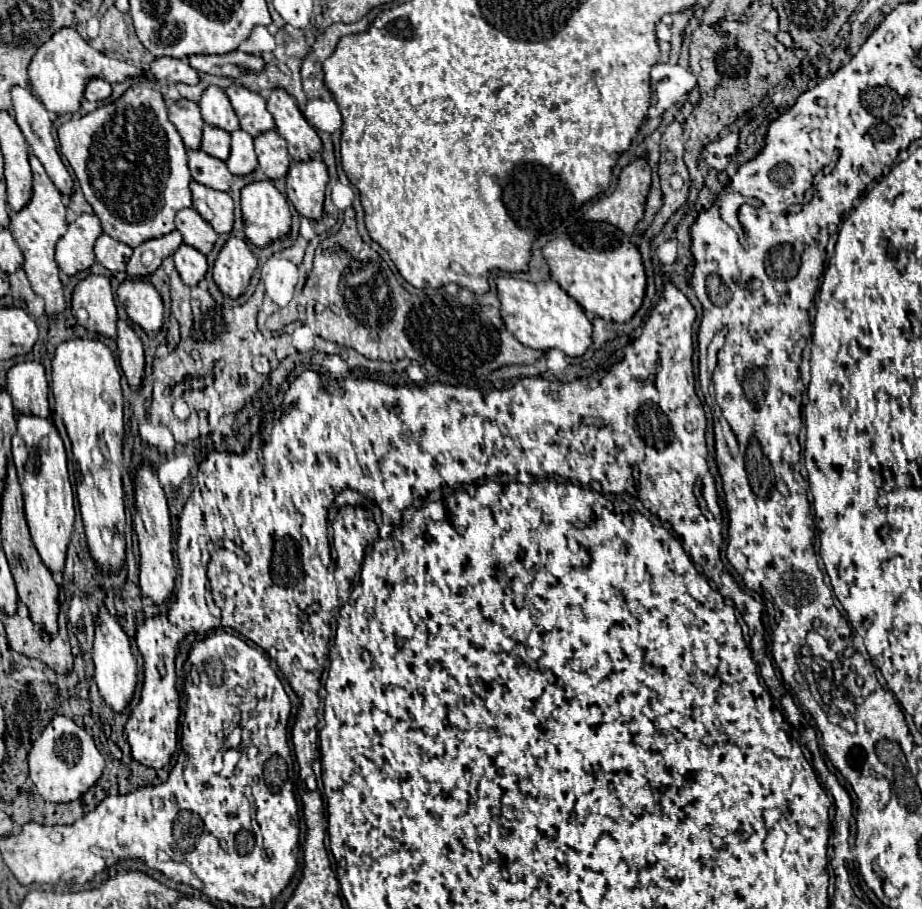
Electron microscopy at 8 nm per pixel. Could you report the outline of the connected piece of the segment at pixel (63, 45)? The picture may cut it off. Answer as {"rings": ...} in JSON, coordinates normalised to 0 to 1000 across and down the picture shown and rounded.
{"rings":[[[67,30],[65,34],[61,34],[48,50],[41,52],[41,56],[37,58],[30,72],[30,85],[33,85],[37,105],[48,113],[52,122],[59,122],[63,127],[80,124],[87,120],[91,96],[102,85],[115,87],[117,91],[130,91],[137,85],[152,85],[152,83],[154,83],[154,76],[148,76],[137,67],[128,67],[117,63],[111,56],[104,56],[78,30]]]}

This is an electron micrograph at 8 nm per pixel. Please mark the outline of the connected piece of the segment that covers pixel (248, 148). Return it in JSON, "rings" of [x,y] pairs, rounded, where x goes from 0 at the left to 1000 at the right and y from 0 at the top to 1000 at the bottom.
{"rings":[[[262,142],[252,144],[252,164],[249,164],[249,173],[245,177],[249,190],[254,193],[269,193],[271,188],[278,186],[280,177],[278,177],[278,168],[275,168],[275,157],[273,157],[273,149],[269,149]]]}

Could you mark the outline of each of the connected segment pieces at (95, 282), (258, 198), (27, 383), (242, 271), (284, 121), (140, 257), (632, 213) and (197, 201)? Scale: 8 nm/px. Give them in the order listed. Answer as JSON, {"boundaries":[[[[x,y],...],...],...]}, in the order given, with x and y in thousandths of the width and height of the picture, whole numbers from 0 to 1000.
{"boundaries":[[[[93,303],[78,322],[78,347],[85,358],[115,371],[126,371],[126,336],[119,307],[113,303]]],[[[291,197],[262,208],[262,237],[265,256],[278,272],[289,272],[315,254],[312,221]]],[[[24,397],[9,406],[7,428],[13,435],[17,457],[28,452],[35,457],[54,457],[52,419],[43,397]]],[[[249,261],[232,287],[230,305],[243,325],[260,327],[271,314],[271,305],[278,294],[280,287],[267,265]]],[[[295,98],[289,116],[299,133],[299,144],[312,155],[312,168],[317,175],[338,175],[341,168],[349,164],[343,142],[330,131],[319,107],[312,105],[310,98]]],[[[187,254],[176,261],[152,267],[145,274],[145,281],[141,283],[141,287],[137,292],[137,300],[141,305],[150,305],[150,303],[161,303],[161,300],[169,298],[174,294],[176,285],[182,281],[189,281],[189,276],[195,272],[195,267],[197,267],[197,259],[193,254]]],[[[701,175],[683,177],[670,195],[668,210],[657,219],[642,223],[633,239],[640,243],[662,245],[677,259],[683,259],[698,234],[698,221],[705,208],[705,190],[707,188]]],[[[206,199],[208,228],[223,241],[234,256],[249,256],[254,248],[254,223],[245,210],[223,206],[215,199]]]]}

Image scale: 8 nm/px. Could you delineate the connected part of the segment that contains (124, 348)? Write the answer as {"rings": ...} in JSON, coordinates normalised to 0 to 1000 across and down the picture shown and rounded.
{"rings":[[[128,353],[128,395],[130,404],[141,421],[141,426],[150,426],[156,410],[156,384],[152,371],[137,353]]]}

